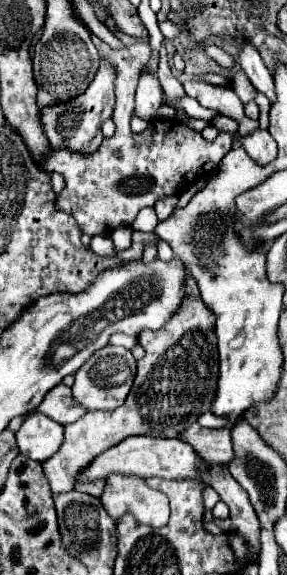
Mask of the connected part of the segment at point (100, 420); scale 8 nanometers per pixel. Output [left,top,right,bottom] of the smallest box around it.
[44,277,218,493]

